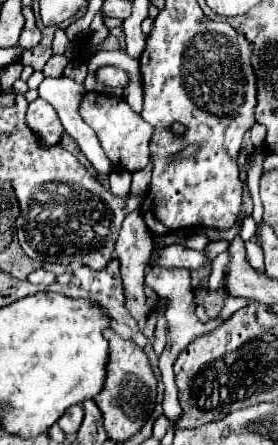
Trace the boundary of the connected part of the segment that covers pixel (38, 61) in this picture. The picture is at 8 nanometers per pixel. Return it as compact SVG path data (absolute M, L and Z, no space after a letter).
M39 21L37 23L39 25L39 29L41 29L41 43L35 47L35 49L27 49L27 51L23 51L23 55L21 55L21 63L23 65L31 65L35 71L41 71L43 69L43 65L47 63L47 59L51 57L51 41L53 41L53 33L59 29L56 26L47 27Z

